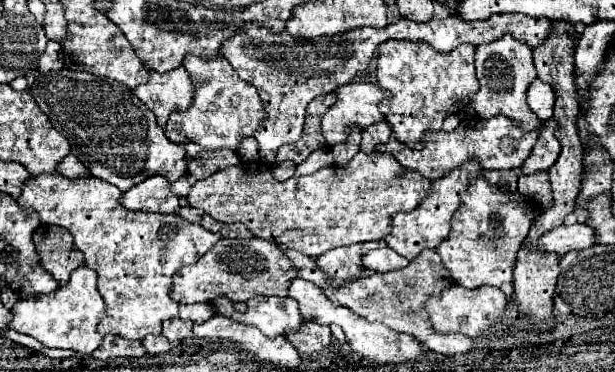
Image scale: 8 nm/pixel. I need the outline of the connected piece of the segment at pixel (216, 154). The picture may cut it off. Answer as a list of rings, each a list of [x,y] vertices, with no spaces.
[[[187,143],[187,165],[191,179],[207,179],[209,175],[223,171],[231,165],[241,165],[241,159],[231,149],[205,149],[197,143]]]

